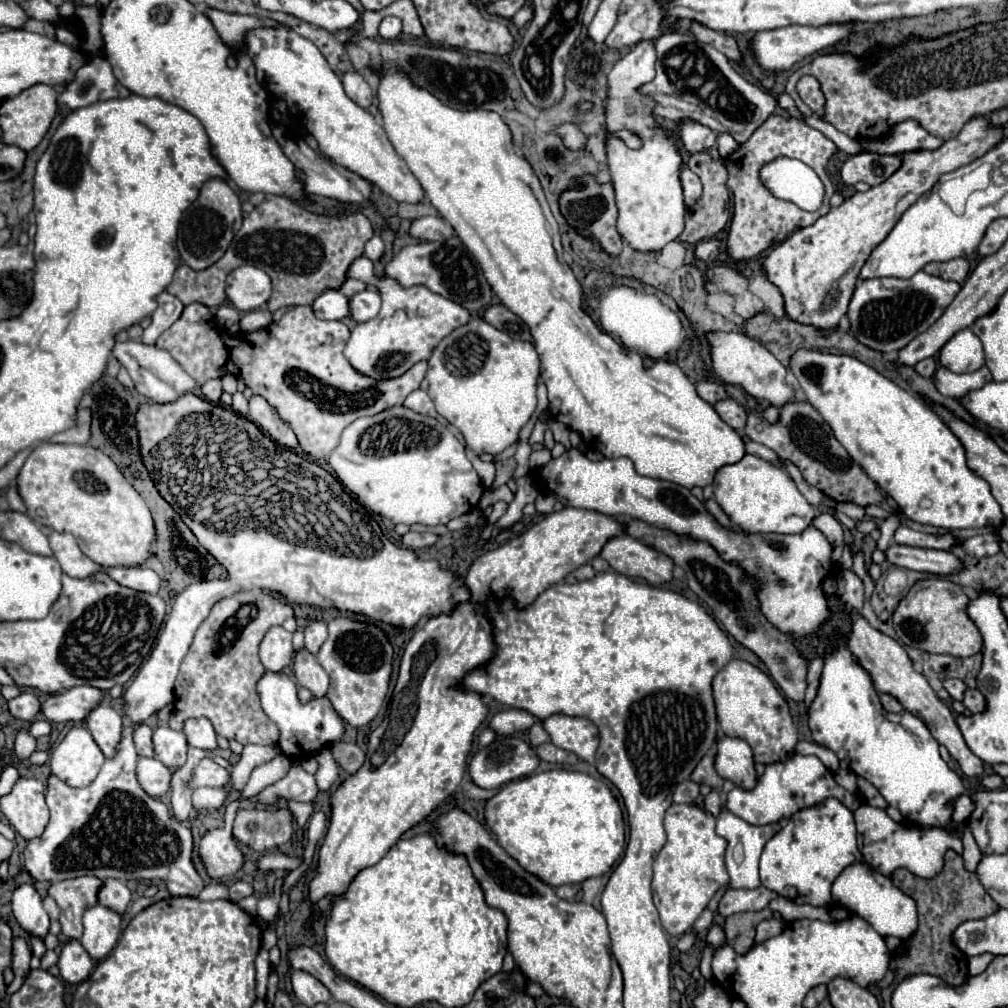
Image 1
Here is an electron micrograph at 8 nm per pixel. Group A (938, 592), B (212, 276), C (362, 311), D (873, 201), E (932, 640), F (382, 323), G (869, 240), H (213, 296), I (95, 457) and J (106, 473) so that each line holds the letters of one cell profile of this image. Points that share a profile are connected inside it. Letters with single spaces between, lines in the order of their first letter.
A E
B H
C
D G
F
I J

